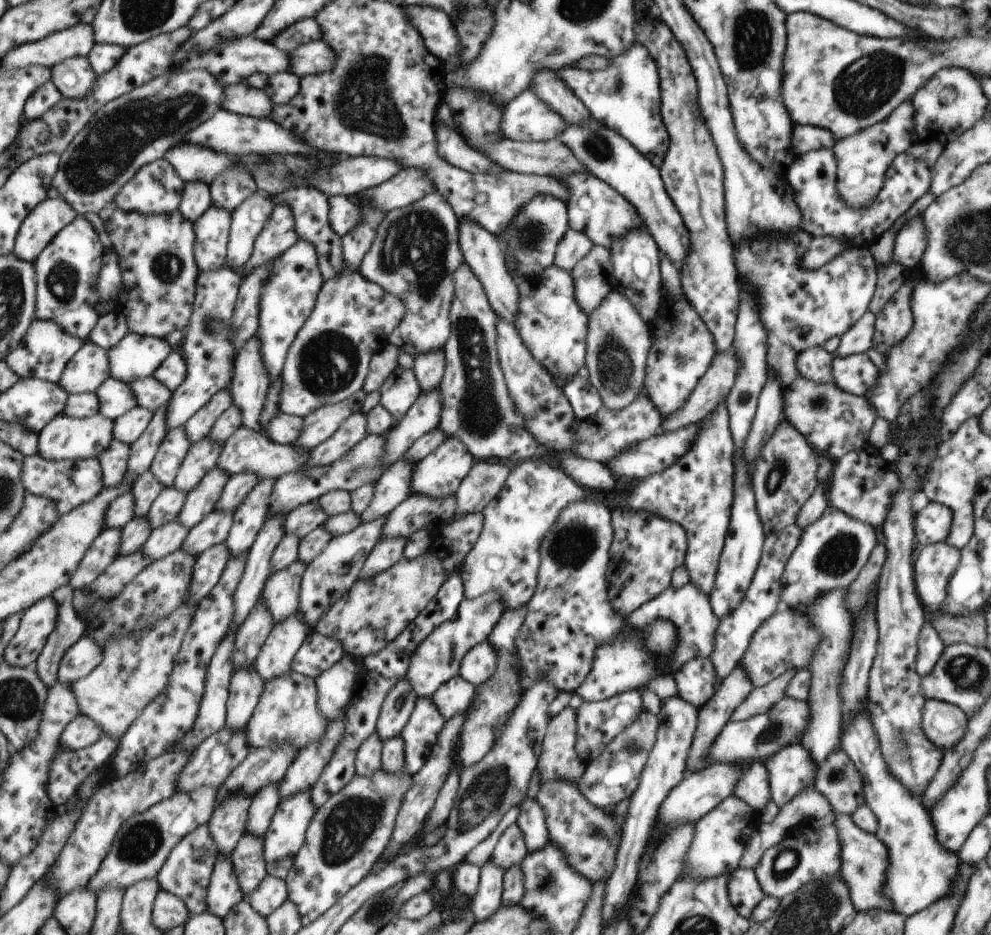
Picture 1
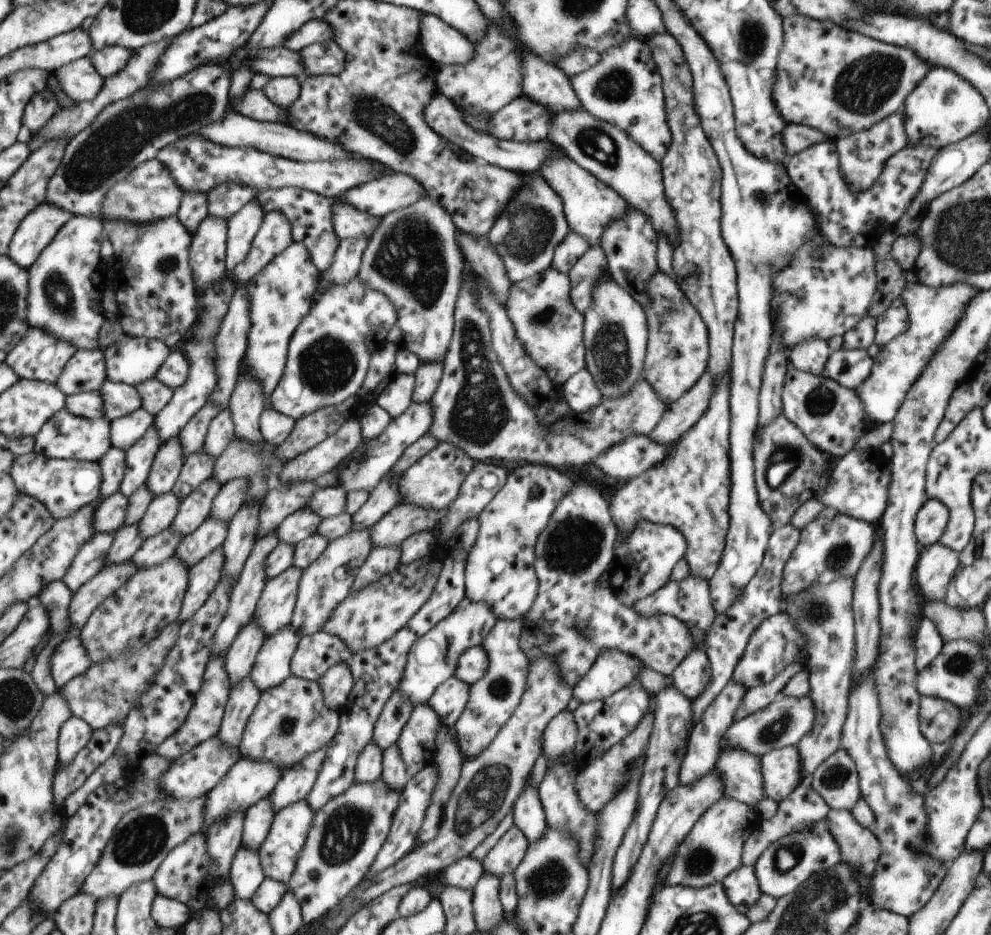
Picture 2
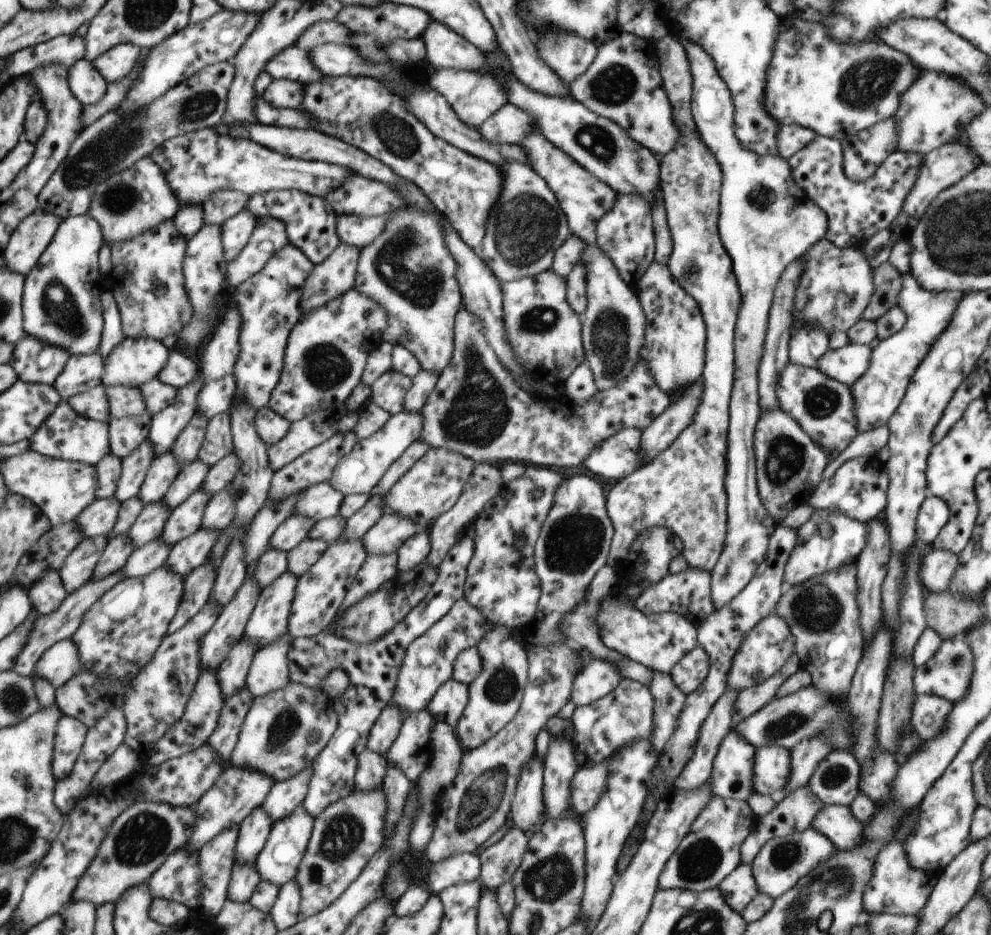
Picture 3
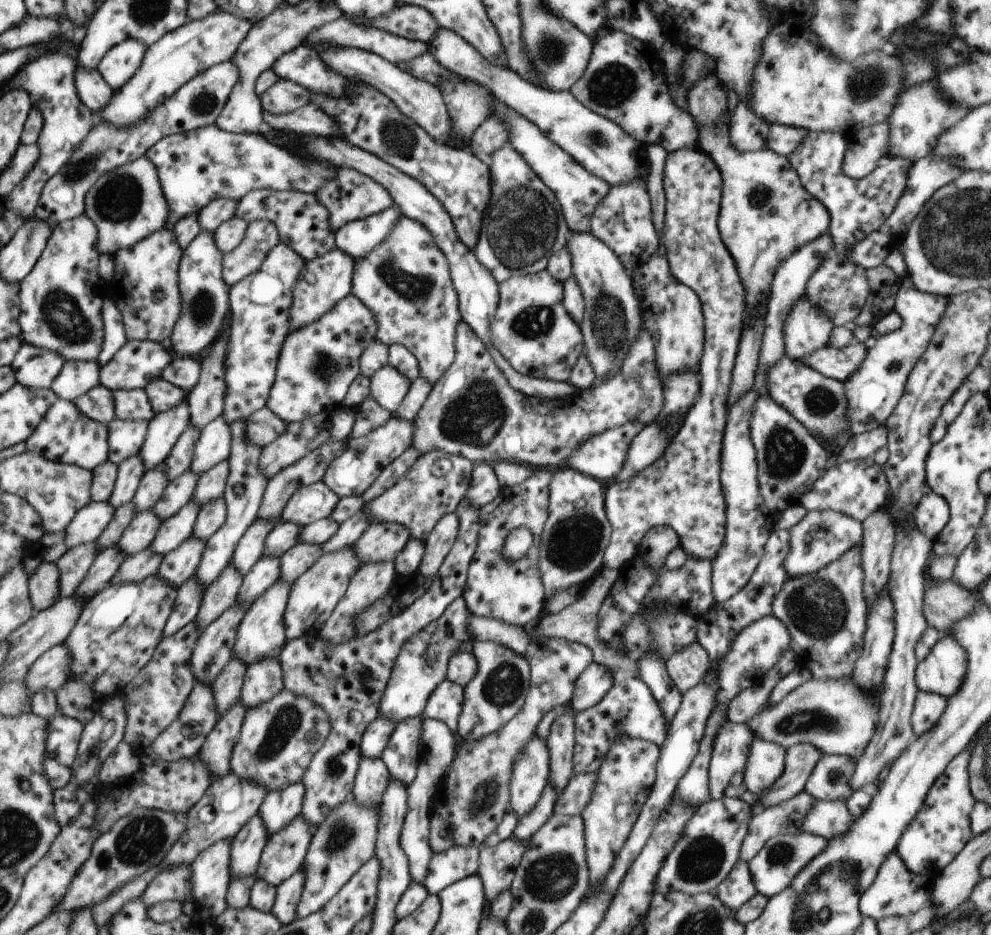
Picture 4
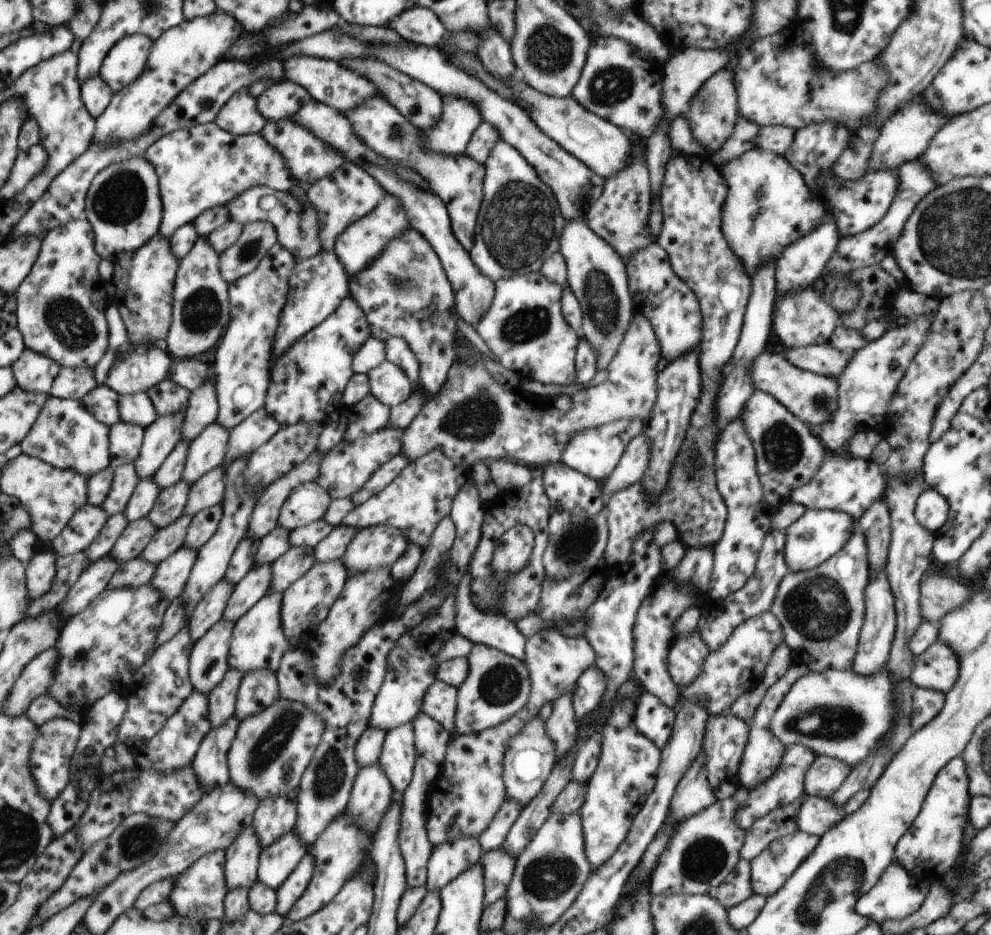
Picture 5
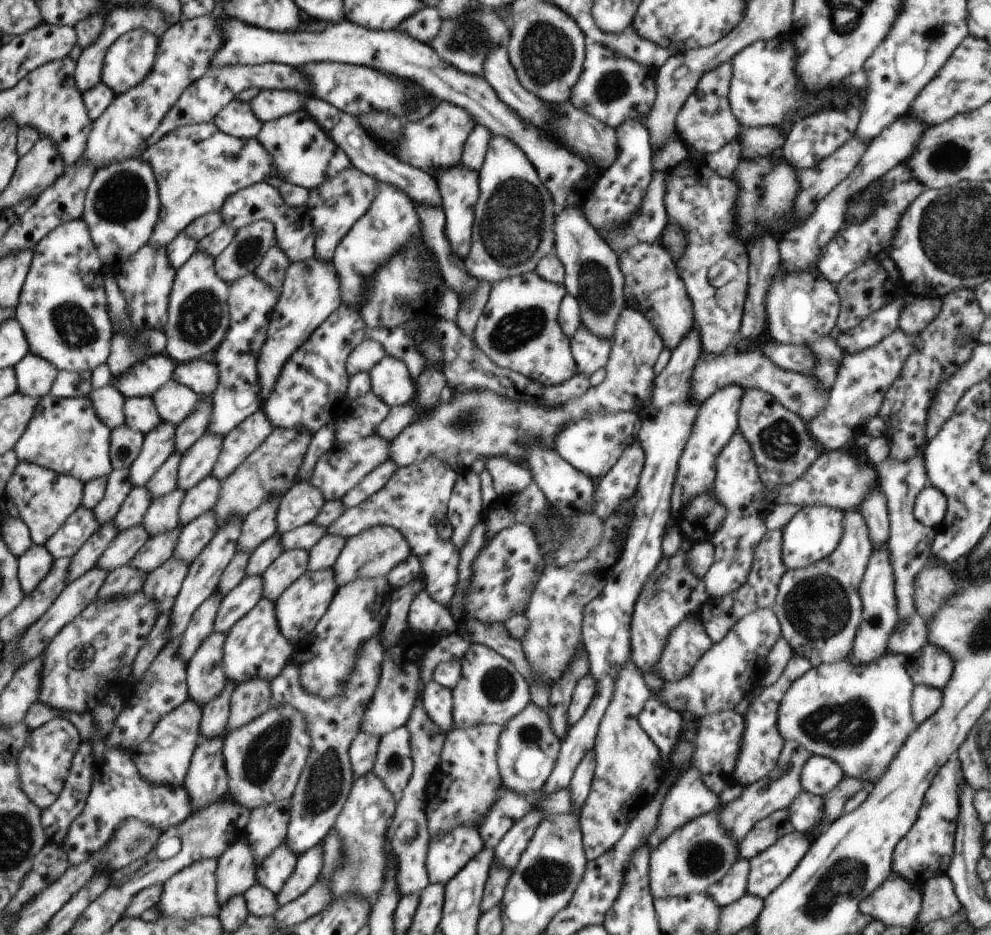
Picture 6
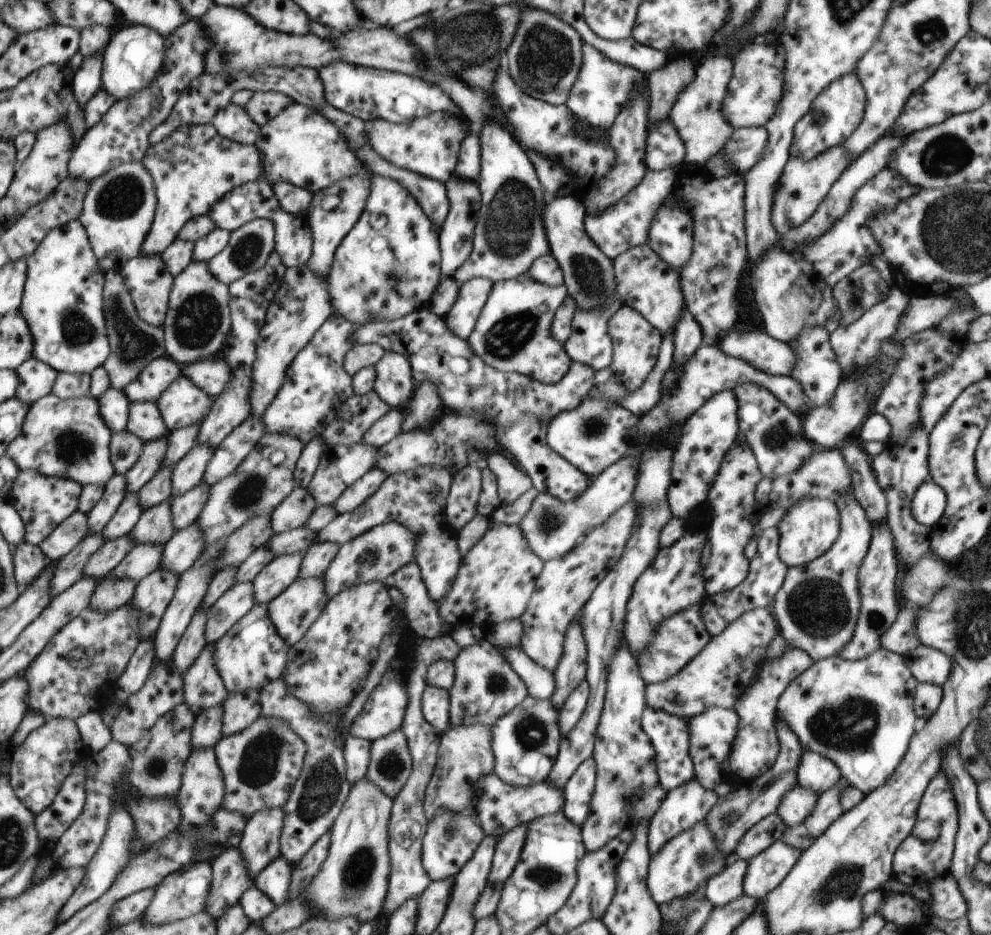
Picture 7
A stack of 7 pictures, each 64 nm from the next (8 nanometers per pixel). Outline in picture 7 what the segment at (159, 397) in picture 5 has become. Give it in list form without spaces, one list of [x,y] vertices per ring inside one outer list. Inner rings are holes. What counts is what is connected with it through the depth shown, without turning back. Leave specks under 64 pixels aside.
[[[179,376],[162,396],[156,400],[164,424],[170,432],[202,422],[212,409],[215,399],[192,384],[188,378]]]

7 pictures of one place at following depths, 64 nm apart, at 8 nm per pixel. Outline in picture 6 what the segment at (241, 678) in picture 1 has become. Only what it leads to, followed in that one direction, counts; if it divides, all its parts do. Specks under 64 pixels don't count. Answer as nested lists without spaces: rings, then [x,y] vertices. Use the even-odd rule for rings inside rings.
[[[225,727],[216,738],[203,738],[195,750],[183,782],[190,798],[192,814],[196,814],[197,809],[204,808],[210,802],[218,802],[229,789],[228,774],[222,758],[224,738],[228,734],[230,730]]]

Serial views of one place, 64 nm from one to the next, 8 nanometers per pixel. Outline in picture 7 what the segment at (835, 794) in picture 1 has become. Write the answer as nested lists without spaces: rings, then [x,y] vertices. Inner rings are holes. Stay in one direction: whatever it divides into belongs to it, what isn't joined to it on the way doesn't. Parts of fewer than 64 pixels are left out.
[[[805,750],[800,758],[797,772],[797,784],[817,795],[832,789],[841,780],[839,768],[835,762],[821,754]]]

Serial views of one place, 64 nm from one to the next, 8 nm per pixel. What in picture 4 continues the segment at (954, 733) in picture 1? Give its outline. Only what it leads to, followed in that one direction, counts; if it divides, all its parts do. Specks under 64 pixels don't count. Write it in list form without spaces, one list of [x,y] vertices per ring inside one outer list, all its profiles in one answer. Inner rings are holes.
[[[922,692],[916,695],[914,704],[914,714],[912,714],[912,728],[918,734],[926,734],[936,726],[940,720],[940,715],[944,714],[948,700],[945,696],[940,696],[933,692]]]

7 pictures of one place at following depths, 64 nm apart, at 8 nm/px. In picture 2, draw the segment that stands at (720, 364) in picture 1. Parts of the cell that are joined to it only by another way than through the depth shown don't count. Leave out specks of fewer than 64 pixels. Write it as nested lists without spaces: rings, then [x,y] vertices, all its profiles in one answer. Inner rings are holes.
[[[704,372],[700,380],[674,404],[666,407],[658,426],[648,434],[649,438],[660,444],[672,444],[692,428],[702,416],[704,408],[710,404],[710,396],[714,390],[714,376]]]

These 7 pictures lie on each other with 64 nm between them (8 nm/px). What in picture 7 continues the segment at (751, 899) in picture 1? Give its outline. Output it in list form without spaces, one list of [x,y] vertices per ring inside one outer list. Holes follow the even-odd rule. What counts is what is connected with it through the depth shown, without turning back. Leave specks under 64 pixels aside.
[[[733,859],[718,876],[708,880],[705,898],[714,907],[724,906],[744,895],[744,876],[748,862],[744,859]]]

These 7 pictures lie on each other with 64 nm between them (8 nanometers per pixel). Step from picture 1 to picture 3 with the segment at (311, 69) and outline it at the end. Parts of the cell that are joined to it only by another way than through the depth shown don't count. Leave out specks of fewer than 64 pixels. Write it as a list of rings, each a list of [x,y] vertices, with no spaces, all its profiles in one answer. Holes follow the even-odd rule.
[[[326,43],[312,50],[308,51],[308,56],[310,56],[310,62],[324,74],[324,76],[340,77],[348,76],[366,76],[366,78],[374,78],[386,86],[390,86],[406,104],[406,110],[410,114],[414,114],[428,130],[434,135],[438,136],[442,140],[445,140],[448,144],[479,158],[480,160],[485,160],[486,162],[491,162],[494,165],[499,167],[504,166],[508,160],[514,160],[514,162],[522,162],[522,164],[530,165],[530,158],[526,156],[524,148],[520,146],[519,143],[514,144],[492,144],[488,140],[484,140],[478,132],[478,128],[472,128],[468,130],[468,124],[464,124],[460,120],[460,116],[452,110],[452,106],[448,104],[448,100],[444,96],[440,96],[436,90],[434,90],[429,84],[428,81],[422,80],[420,84],[418,82],[412,82],[408,78],[404,78],[400,74],[398,68],[386,64],[386,62],[370,62],[366,58],[362,58],[354,48],[348,48],[348,46],[338,46],[336,43]],[[428,84],[428,86],[426,86]]]

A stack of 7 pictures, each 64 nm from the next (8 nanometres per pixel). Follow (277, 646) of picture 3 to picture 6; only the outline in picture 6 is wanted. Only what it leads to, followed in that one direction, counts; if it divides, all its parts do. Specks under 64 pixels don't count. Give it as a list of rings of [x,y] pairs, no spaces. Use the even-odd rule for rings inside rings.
[[[256,676],[236,685],[230,698],[230,718],[226,726],[228,730],[233,731],[246,726],[248,722],[252,722],[274,706],[270,686],[272,680],[262,680]]]

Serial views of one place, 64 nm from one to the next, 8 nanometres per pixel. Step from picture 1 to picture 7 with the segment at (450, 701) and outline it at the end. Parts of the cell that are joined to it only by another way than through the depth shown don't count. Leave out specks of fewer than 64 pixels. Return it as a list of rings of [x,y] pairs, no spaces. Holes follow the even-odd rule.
[[[427,685],[422,693],[422,714],[432,726],[443,733],[451,727],[450,694],[446,689]]]

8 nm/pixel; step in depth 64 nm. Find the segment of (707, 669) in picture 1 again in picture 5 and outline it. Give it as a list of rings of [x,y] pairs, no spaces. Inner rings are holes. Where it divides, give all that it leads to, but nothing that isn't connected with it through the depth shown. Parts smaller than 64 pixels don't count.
[[[700,629],[673,639],[671,644],[667,669],[670,678],[677,684],[679,693],[682,694],[684,688],[698,678],[709,650],[706,642],[702,640]]]

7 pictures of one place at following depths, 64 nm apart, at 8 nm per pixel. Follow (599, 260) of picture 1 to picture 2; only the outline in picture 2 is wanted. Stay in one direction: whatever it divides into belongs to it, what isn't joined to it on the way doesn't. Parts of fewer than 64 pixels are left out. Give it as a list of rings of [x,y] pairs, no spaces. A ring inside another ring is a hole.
[[[600,244],[588,252],[567,272],[570,278],[570,300],[574,308],[584,314],[592,306],[592,292],[602,272],[609,270],[606,254]]]

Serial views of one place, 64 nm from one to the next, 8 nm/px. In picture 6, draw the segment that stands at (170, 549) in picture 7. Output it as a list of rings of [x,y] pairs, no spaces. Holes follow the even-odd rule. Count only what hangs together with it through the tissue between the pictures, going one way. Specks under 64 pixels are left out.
[[[208,510],[198,518],[192,519],[192,522],[183,525],[180,538],[178,538],[178,546],[174,548],[174,558],[184,560],[186,564],[194,562],[199,552],[204,550],[204,546],[210,542],[215,535],[218,524],[216,524],[216,516],[212,510]]]

